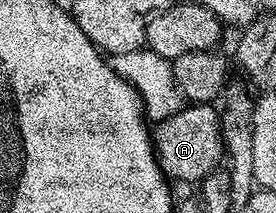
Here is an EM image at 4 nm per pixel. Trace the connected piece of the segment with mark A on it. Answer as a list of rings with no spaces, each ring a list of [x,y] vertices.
[[[210,104],[183,105],[182,109],[153,127],[152,141],[158,166],[163,175],[175,183],[201,183],[203,178],[219,169],[224,162],[222,119],[219,111]]]

